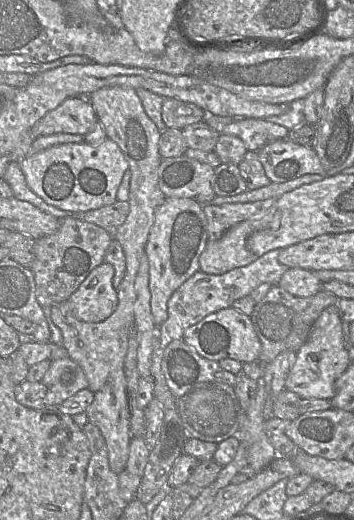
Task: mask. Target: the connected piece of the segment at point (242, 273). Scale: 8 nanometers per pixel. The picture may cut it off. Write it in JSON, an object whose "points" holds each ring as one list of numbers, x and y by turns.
{"points":[[280,249,271,250,246,266,220,275,207,274,202,271,194,273,168,300,168,317,159,327,161,347,165,349,172,341,183,339,188,327,197,324,209,314,231,307,235,300,250,295,260,284,277,285,282,275,289,269,278,261,279,253]]}

